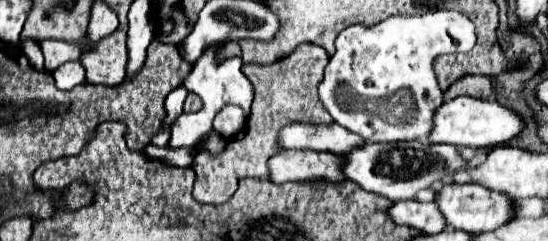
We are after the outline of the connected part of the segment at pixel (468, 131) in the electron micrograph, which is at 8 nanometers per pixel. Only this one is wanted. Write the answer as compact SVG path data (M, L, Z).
M457 97L453 101L445 101L437 109L435 127L429 135L429 141L493 149L497 145L503 145L503 143L519 137L523 129L525 129L523 117L497 101L485 101L485 99L475 99L475 97Z

